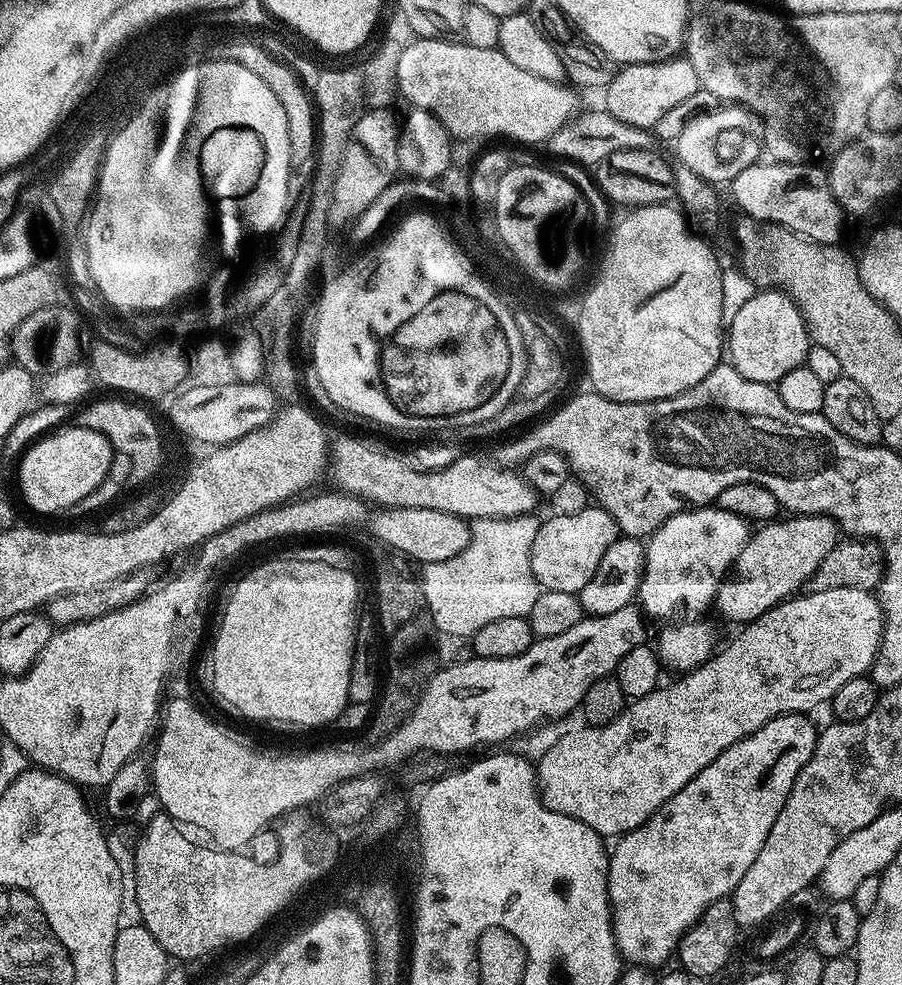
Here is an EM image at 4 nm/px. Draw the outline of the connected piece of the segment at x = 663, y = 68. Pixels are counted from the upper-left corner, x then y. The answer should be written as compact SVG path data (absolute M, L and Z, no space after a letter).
M687 58L659 60L649 64L625 64L613 76L603 93L603 107L618 122L652 130L662 114L669 113L678 102L685 101L701 88L698 73Z

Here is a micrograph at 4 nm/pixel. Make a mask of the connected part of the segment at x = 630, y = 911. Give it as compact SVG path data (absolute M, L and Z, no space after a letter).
M804 714L779 716L766 722L766 726L762 726L754 734L734 742L734 746L722 750L722 754L718 754L718 758L714 758L714 762L710 762L706 770L702 770L690 782L686 782L686 786L682 786L678 794L671 796L645 824L625 832L615 841L616 849L611 849L608 857L608 905L612 907L612 929L616 945L621 957L629 965L657 966L656 964L662 963L671 952L673 955L677 951L680 937L699 920L700 915L714 902L729 899L738 882L742 882L742 874L746 874L746 870L750 870L750 866L754 863L754 858L758 858L758 850L762 850L762 842L766 842L766 834L770 834L770 826L774 826L774 818L778 818L782 806L786 806L786 798L790 798L790 790L798 774L802 774L802 766L806 766L806 762L810 762L814 754L818 728L808 719L809 717Z

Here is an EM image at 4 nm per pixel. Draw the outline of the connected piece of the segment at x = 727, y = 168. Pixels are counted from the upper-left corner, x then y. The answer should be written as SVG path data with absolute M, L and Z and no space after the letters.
M716 106L688 120L674 142L676 160L685 164L698 178L713 186L727 185L746 166L757 163L762 156L762 142L752 138L748 126L747 108L743 106Z

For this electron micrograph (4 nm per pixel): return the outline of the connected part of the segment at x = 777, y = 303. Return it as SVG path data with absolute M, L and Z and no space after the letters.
M760 290L726 328L726 352L733 368L750 382L775 385L787 372L808 359L810 337L798 306L775 290Z

